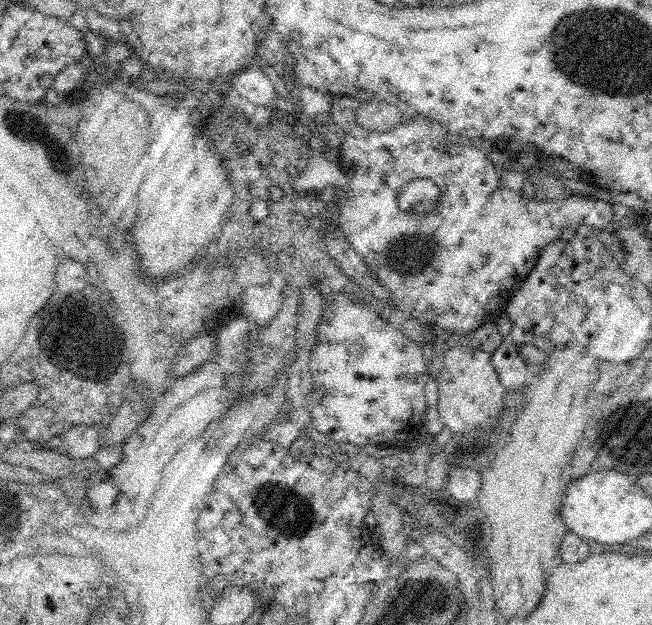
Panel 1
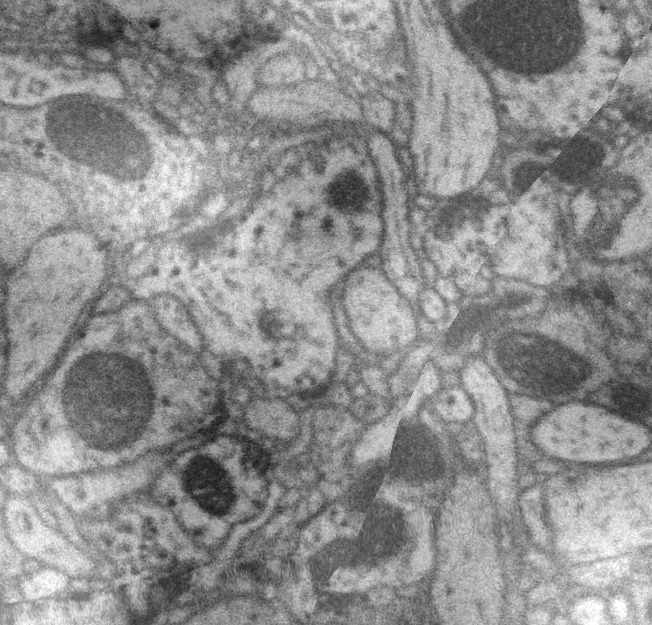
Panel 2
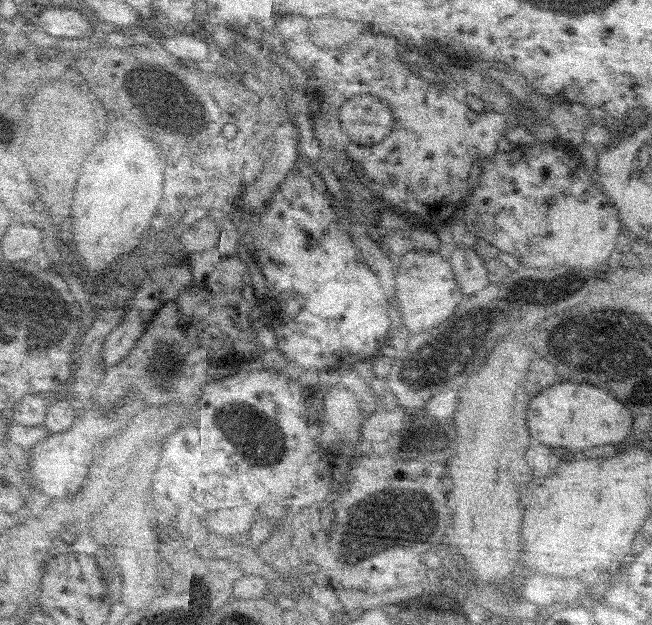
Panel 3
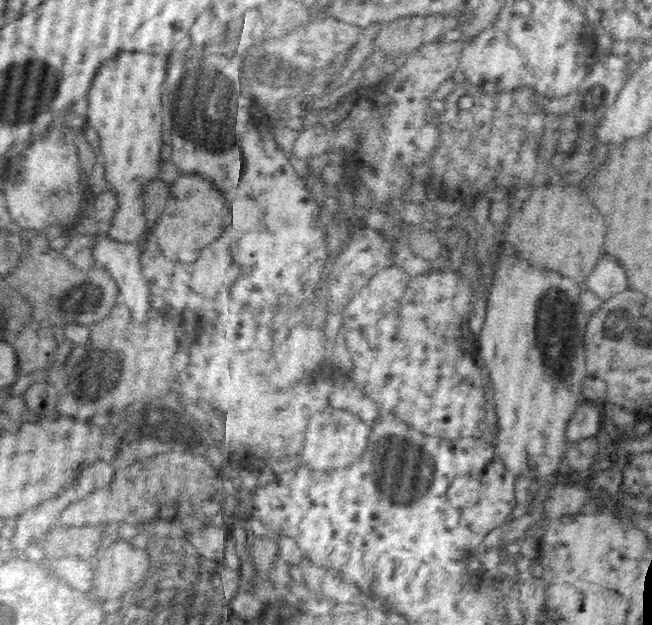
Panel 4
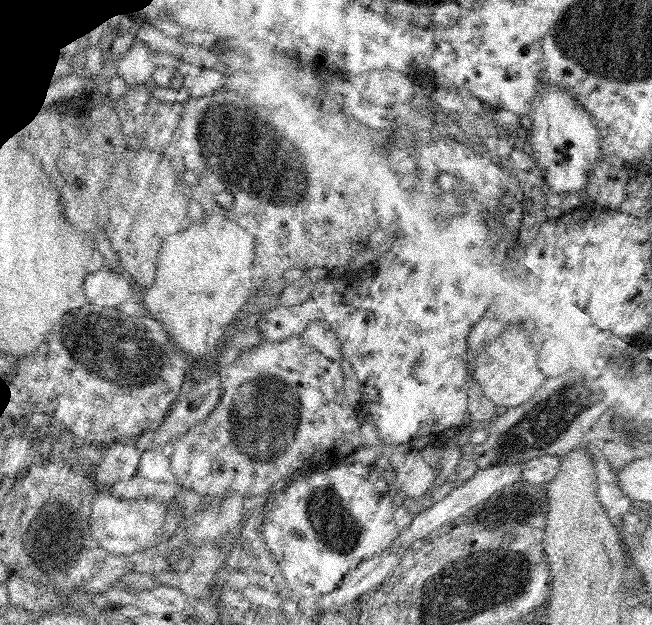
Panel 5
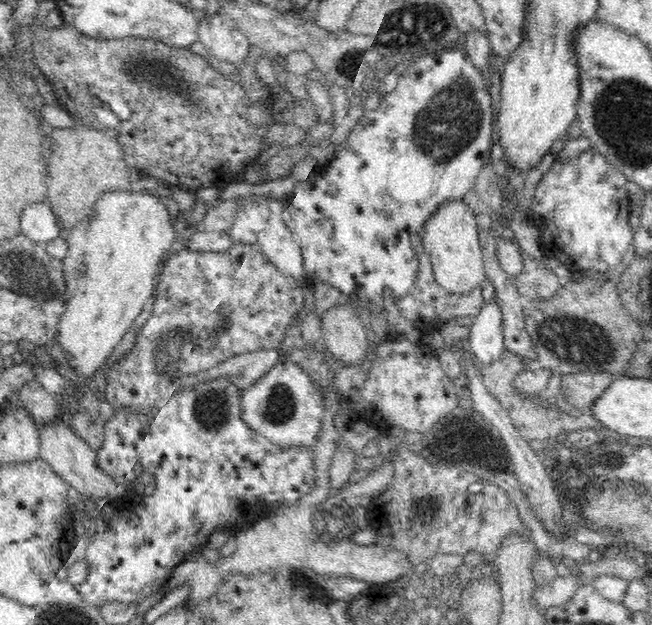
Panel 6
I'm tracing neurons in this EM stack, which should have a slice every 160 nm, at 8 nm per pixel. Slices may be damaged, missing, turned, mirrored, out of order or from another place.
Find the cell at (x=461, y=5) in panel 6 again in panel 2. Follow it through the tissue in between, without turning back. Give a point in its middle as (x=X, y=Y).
(x=378, y=113)

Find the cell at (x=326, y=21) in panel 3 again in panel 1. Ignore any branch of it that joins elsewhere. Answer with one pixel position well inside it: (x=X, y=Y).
(x=377, y=116)

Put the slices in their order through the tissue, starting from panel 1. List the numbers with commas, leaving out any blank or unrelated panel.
1, 3, 5, 2, 6, 4

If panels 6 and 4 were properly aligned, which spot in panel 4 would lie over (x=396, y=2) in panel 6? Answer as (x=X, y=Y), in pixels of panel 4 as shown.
(x=287, y=52)

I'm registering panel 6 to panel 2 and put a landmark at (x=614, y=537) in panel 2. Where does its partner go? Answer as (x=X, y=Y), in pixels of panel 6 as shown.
(x=643, y=519)

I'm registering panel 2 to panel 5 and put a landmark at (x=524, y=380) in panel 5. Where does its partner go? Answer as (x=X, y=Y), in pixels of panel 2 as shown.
(x=394, y=330)

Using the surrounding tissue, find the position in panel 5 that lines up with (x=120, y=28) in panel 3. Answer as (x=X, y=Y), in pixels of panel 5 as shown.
(x=200, y=73)

